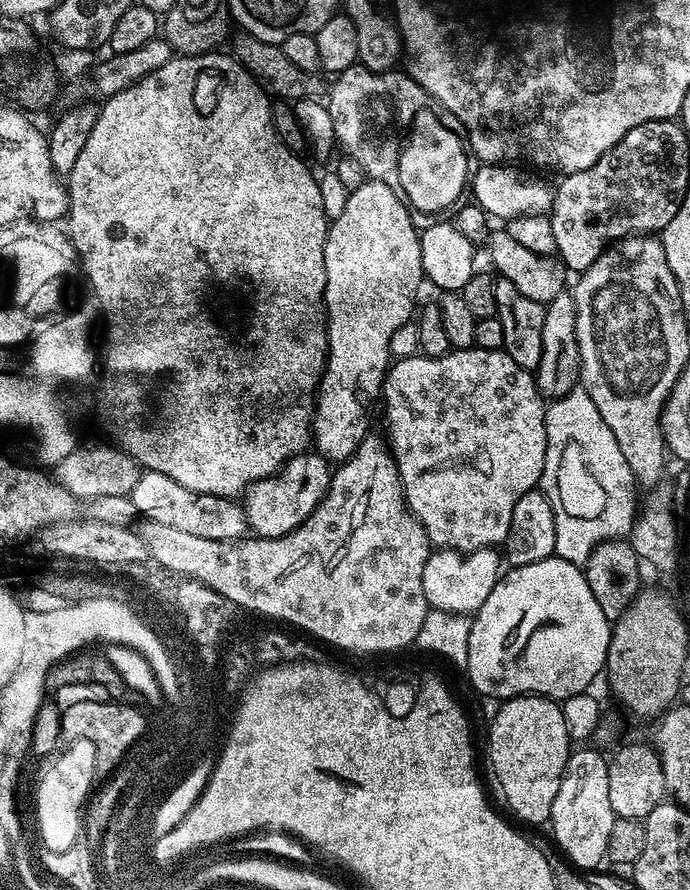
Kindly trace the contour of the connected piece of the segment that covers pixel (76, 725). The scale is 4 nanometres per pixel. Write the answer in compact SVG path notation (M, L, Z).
M80 700L68 705L60 720L60 730L66 742L73 740L86 740L93 742L95 748L95 772L97 777L106 778L121 764L129 748L143 735L148 725L147 719L128 704L114 704L98 700Z

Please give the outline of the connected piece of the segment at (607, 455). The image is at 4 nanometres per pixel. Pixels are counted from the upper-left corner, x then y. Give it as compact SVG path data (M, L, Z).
M583 386L553 399L545 407L544 421L546 462L539 487L554 496L556 492L557 496L555 555L571 564L584 566L598 545L631 533L632 523L638 515L636 476L618 446L618 438L614 438L610 426L602 422L598 406L594 406Z

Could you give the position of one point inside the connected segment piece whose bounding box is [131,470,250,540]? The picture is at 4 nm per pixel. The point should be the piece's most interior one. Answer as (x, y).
(157, 498)

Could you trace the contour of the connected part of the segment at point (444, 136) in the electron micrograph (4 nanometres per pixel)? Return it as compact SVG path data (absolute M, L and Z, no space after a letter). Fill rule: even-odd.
M428 111L417 112L412 120L398 162L399 191L417 213L444 212L448 207L451 209L470 184L470 152L461 133L455 127L447 128L434 113Z

